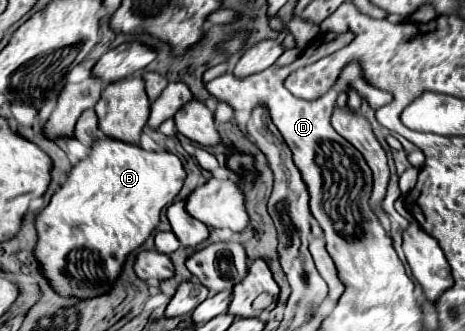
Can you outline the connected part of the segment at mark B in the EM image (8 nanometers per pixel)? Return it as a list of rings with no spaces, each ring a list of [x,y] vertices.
[[[103,138],[103,140],[97,140],[93,146],[91,146],[91,152],[85,160],[81,160],[67,176],[67,182],[53,194],[51,202],[37,214],[35,218],[35,228],[37,228],[37,246],[35,246],[35,258],[39,262],[39,270],[43,276],[47,276],[47,282],[49,286],[63,298],[77,298],[77,300],[89,300],[89,298],[95,298],[99,294],[107,294],[113,286],[113,282],[119,278],[121,270],[123,270],[123,264],[127,260],[127,256],[137,250],[139,246],[145,244],[145,240],[151,236],[151,232],[157,228],[159,224],[159,214],[161,210],[171,204],[177,196],[177,192],[181,190],[183,186],[183,180],[185,180],[185,170],[181,166],[181,160],[171,154],[171,152],[145,152],[143,148],[139,146],[129,146],[127,142],[119,142],[119,140],[111,140],[111,138]]]

